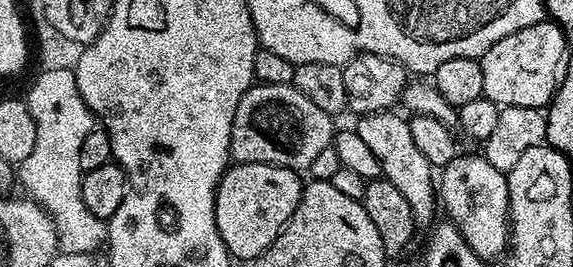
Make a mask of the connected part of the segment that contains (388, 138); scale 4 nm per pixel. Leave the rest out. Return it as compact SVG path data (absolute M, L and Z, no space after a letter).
M391 110L362 116L356 123L358 124L355 125L355 131L377 157L382 179L393 182L393 186L397 186L397 190L401 190L405 202L409 202L409 208L413 210L416 225L430 225L437 216L435 215L437 176L430 162L425 158L425 154L421 154L421 150L417 150L410 123Z

